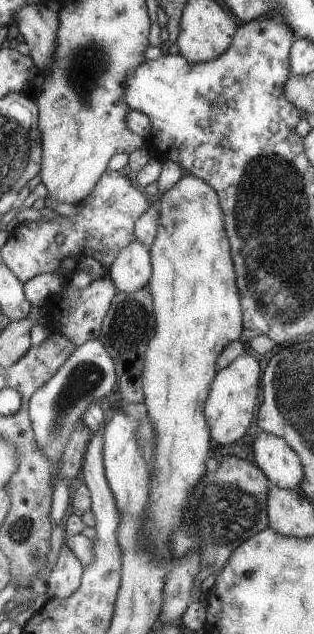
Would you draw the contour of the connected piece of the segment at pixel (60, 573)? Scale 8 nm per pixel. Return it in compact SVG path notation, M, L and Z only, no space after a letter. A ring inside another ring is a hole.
M61 544L57 560L51 571L44 577L49 598L66 598L77 589L83 569L76 555Z

